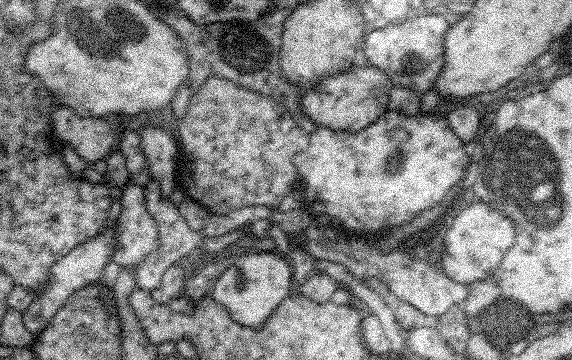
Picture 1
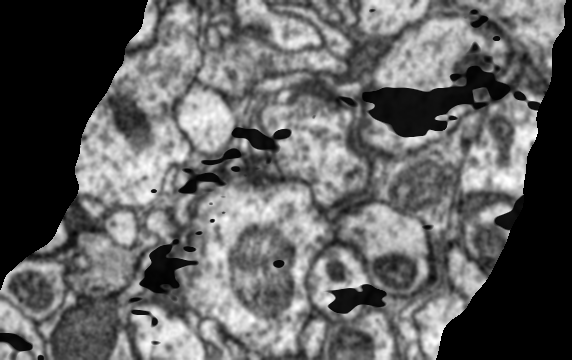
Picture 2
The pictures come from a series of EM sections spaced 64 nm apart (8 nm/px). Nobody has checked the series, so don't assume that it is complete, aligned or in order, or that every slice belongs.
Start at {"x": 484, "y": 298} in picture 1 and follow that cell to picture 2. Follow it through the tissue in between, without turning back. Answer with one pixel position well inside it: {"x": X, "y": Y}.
{"x": 121, "y": 359}

